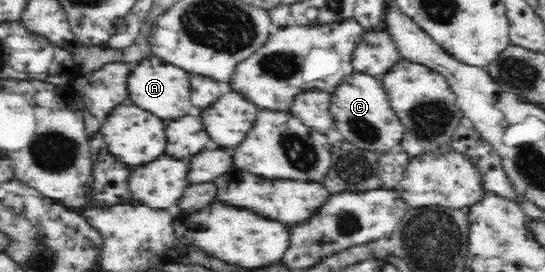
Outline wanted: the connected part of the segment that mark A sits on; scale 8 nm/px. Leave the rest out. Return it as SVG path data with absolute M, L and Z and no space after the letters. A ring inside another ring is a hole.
M151 55L145 61L140 61L139 65L134 65L131 81L127 81L127 84L131 91L131 99L139 107L143 107L163 119L177 119L181 115L199 115L199 113L193 113L195 107L191 103L189 73L179 69L177 65L165 63L157 55Z

